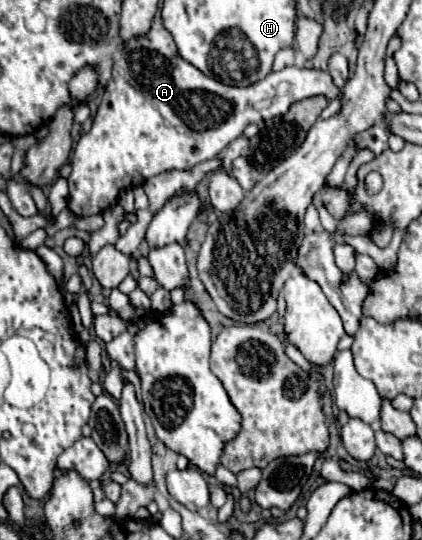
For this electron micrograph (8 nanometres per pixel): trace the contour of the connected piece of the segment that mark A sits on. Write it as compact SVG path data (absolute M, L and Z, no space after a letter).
M156 16L150 32L146 32L146 36L134 36L134 40L126 40L114 58L112 78L104 88L92 128L90 132L80 136L74 148L74 156L70 160L72 172L68 176L70 184L68 208L74 212L74 216L102 214L104 210L116 204L122 188L142 186L148 178L160 172L186 170L218 156L234 138L238 138L244 132L244 128L250 122L282 116L298 100L318 94L332 100L340 96L340 92L342 90L334 86L328 72L296 66L284 68L280 72L270 72L264 80L246 88L226 86L214 78L204 76L198 68L182 60L180 54L176 52L172 34L162 26L160 16Z

